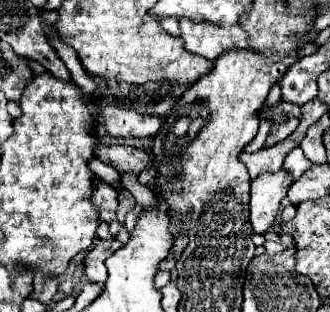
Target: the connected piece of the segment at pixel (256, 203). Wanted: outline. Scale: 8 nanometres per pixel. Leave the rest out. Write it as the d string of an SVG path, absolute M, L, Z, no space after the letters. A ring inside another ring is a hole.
M282 169L276 173L262 173L250 187L250 223L254 233L266 233L280 209L280 201L286 195L292 179Z

